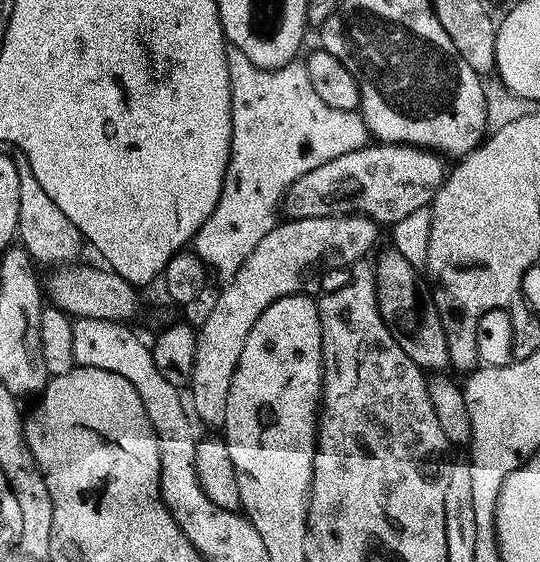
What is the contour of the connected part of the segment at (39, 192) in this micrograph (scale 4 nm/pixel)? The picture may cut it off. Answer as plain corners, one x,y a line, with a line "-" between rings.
19,156
17,165
20,183
20,211
17,236
20,238
21,244
30,253
34,261
42,267
43,265
61,267
67,263
77,262
79,260
78,252
81,251
82,245
84,246
82,234
70,222
68,215
64,215
64,211
60,211
60,207
56,207
56,203
52,203
52,199
48,199
44,187
40,187
36,175
32,175
28,159

